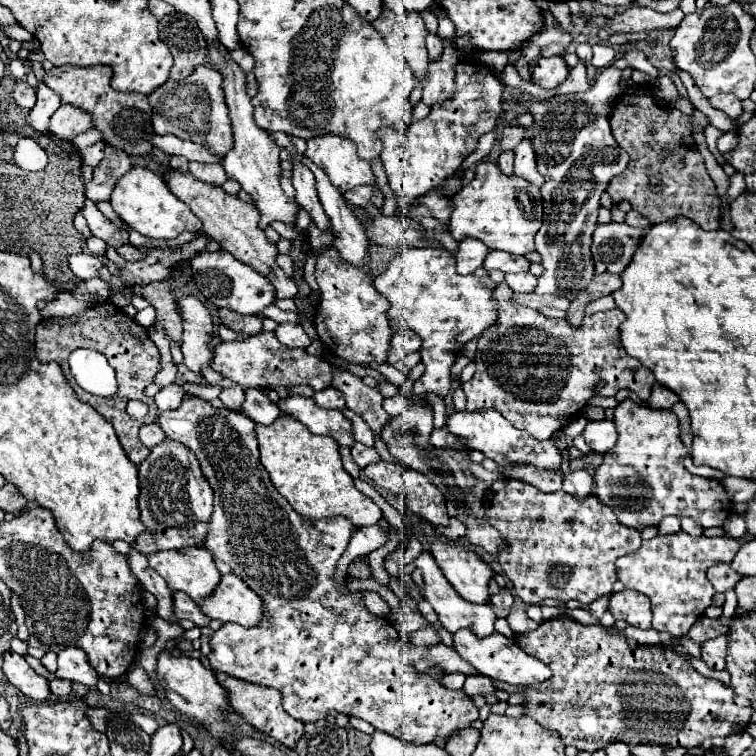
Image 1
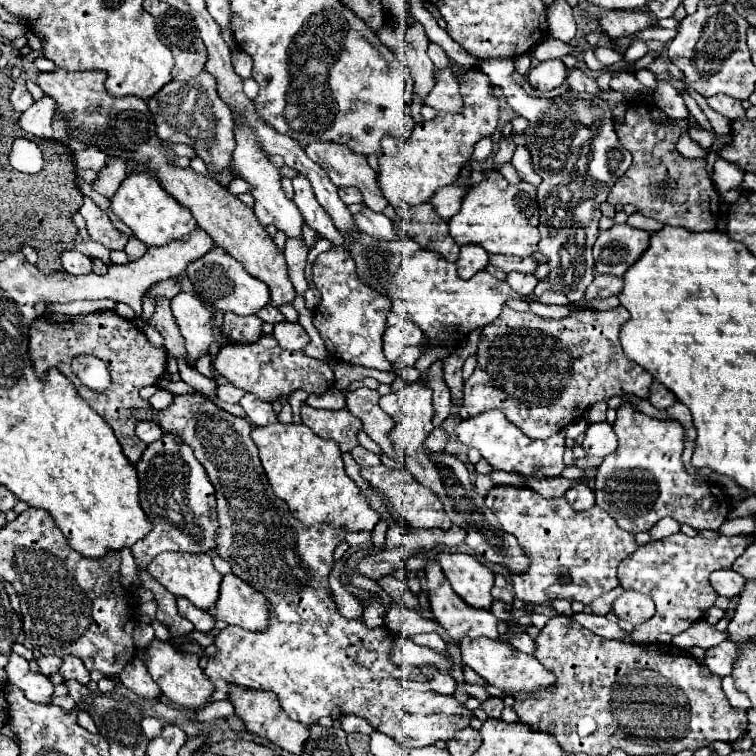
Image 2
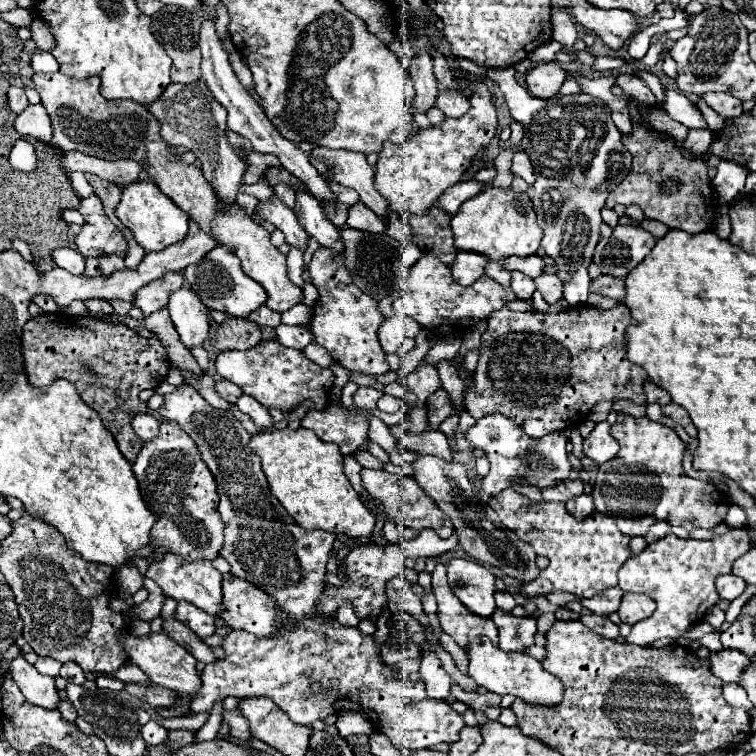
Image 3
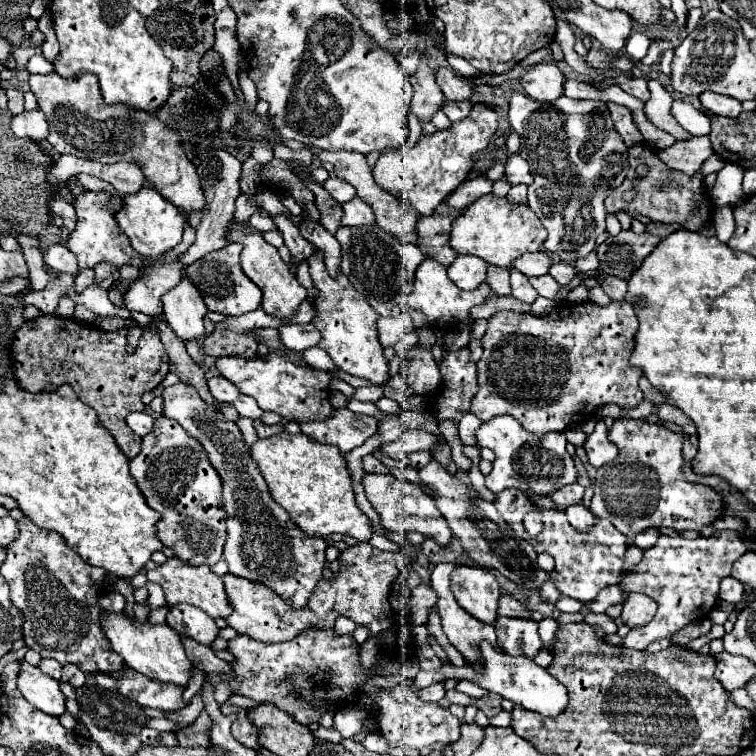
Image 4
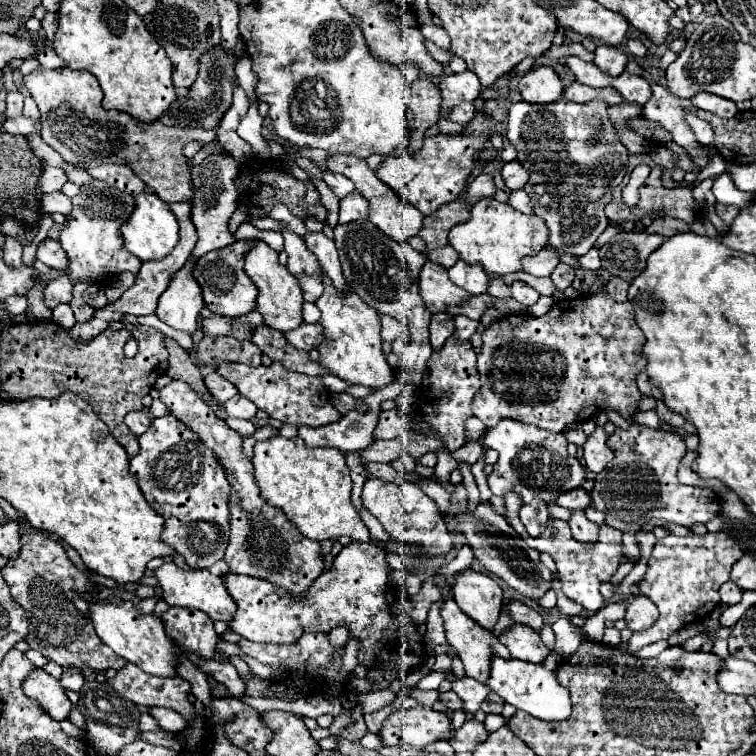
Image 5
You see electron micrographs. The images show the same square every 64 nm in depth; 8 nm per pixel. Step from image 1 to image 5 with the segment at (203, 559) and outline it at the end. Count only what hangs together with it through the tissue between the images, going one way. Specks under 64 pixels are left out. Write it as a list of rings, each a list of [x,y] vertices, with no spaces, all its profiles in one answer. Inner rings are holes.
[[[166,562],[156,570],[156,578],[158,584],[164,590],[164,600],[170,606],[182,606],[182,608],[196,608],[202,610],[204,614],[208,614],[214,622],[222,620],[222,622],[230,622],[232,616],[236,614],[236,602],[232,600],[232,596],[228,596],[228,590],[222,584],[222,578],[210,574],[208,570],[182,570],[178,568],[174,562]]]

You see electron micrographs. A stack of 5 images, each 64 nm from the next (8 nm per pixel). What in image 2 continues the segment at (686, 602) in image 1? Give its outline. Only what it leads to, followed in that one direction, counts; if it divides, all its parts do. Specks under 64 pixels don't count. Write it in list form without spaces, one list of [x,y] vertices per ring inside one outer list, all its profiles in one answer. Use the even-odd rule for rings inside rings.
[[[678,532],[662,540],[652,540],[646,546],[640,546],[632,556],[620,562],[618,580],[624,590],[636,590],[642,594],[650,594],[656,604],[656,614],[646,622],[634,628],[630,634],[634,644],[654,644],[660,634],[682,634],[694,622],[702,620],[706,610],[712,608],[718,594],[710,586],[712,570],[730,568],[732,562],[746,550],[748,538],[742,536],[718,536],[708,540],[704,536],[688,538]]]

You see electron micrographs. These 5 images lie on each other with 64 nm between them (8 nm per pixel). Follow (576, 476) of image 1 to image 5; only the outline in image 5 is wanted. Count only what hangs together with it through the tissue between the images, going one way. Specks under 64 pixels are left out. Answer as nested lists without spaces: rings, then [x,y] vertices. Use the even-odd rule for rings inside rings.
[[[572,512],[570,528],[572,528],[572,536],[584,544],[592,544],[592,540],[596,540],[598,536],[598,526],[592,524],[584,512]]]

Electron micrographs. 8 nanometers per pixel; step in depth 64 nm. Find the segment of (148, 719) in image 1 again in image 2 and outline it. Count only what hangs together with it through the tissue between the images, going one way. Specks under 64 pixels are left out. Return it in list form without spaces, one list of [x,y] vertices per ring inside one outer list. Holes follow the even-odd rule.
[[[146,716],[146,720],[142,720],[142,730],[144,730],[144,734],[146,734],[148,740],[154,740],[164,730],[164,722],[158,720],[158,718]]]

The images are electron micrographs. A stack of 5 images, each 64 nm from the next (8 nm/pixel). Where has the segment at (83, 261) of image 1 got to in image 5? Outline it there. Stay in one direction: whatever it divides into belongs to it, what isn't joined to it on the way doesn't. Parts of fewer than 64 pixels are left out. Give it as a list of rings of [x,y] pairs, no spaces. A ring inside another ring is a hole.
[[[44,238],[40,244],[38,244],[38,250],[36,250],[36,258],[40,262],[44,262],[46,266],[50,268],[66,268],[68,266],[68,258],[64,254],[64,250],[60,248],[60,244],[52,238]]]

